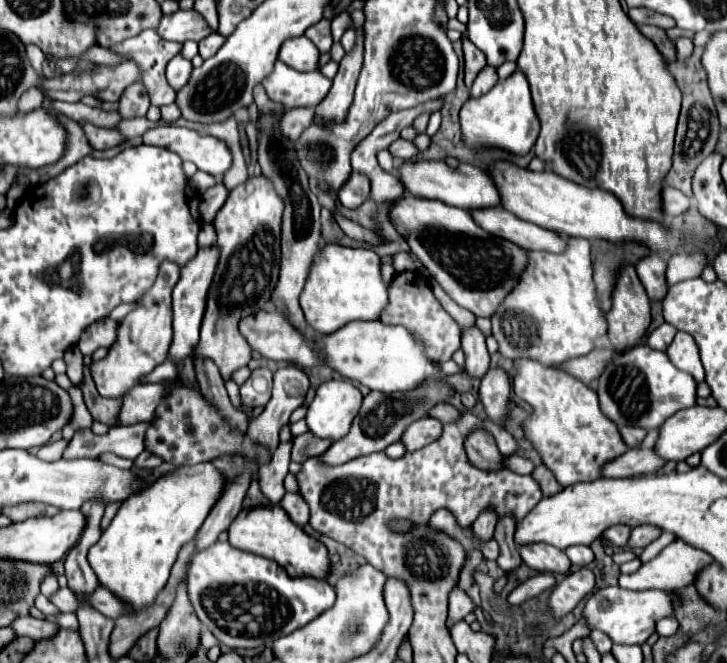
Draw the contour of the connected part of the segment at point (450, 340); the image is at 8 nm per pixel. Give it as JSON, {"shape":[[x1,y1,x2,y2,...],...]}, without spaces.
{"shape":[[417,270,397,272,393,280,387,284,387,288,389,288,389,304,383,310,383,316,379,320,383,324,405,326,415,336,415,340,419,340,425,346,429,360,435,360,439,364,447,362,453,356,453,352,461,346,461,328,437,302,427,278]]}

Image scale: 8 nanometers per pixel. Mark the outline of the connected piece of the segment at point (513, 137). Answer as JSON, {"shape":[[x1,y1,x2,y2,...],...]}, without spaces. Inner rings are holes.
{"shape":[[519,68,505,80,499,80,487,94,469,98,461,108,461,130,463,140,469,148,499,146,515,154,527,154,539,134,539,118,535,114,529,84]]}

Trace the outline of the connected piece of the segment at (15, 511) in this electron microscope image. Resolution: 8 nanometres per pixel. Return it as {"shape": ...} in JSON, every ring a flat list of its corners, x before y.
{"shape":[[17,504,15,508,3,508,3,514,9,516,13,522,23,522,35,516,53,516,59,508,51,508,49,504]]}

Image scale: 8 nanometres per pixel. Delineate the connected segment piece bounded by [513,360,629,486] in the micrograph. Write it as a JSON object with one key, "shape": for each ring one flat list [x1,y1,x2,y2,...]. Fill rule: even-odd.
{"shape":[[515,360,513,390,533,408,529,418,521,424,525,438,561,486,601,478,603,464,629,450,619,436,617,424,601,414,597,392,567,372,543,366,535,360]]}

